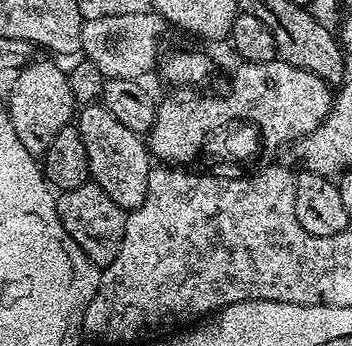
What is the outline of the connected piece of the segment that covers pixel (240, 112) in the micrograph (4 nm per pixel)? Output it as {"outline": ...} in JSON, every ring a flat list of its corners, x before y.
{"outline":[[275,58,270,61,266,61,264,64,256,64,256,63,241,63,241,68,237,70,236,73,232,76,232,81,228,84,228,92,224,92,221,96,168,96,165,100,161,99,159,103,156,105,156,121,154,122,154,126,152,127,152,131,150,135,147,137,146,143,150,149,151,155,153,157,161,156,161,161,171,162,176,166,184,166,187,165,187,160,192,160,196,155,200,152,200,147,202,149,206,144,206,137,204,135,207,132,209,134,215,133,217,130,223,129,225,126,228,126,233,123,235,120,242,121,251,121,253,124,256,124,257,127,260,128,260,134,265,145,276,148,279,144,287,145,289,142,295,141,297,139,298,134,303,134,306,132,313,132,317,126,323,124,324,120,328,116,328,111,332,109,332,101,334,99,333,89,328,85,328,83,322,78,318,78,314,74,310,74,306,70,302,70,301,68,295,68,294,66,290,66,285,60]]}

